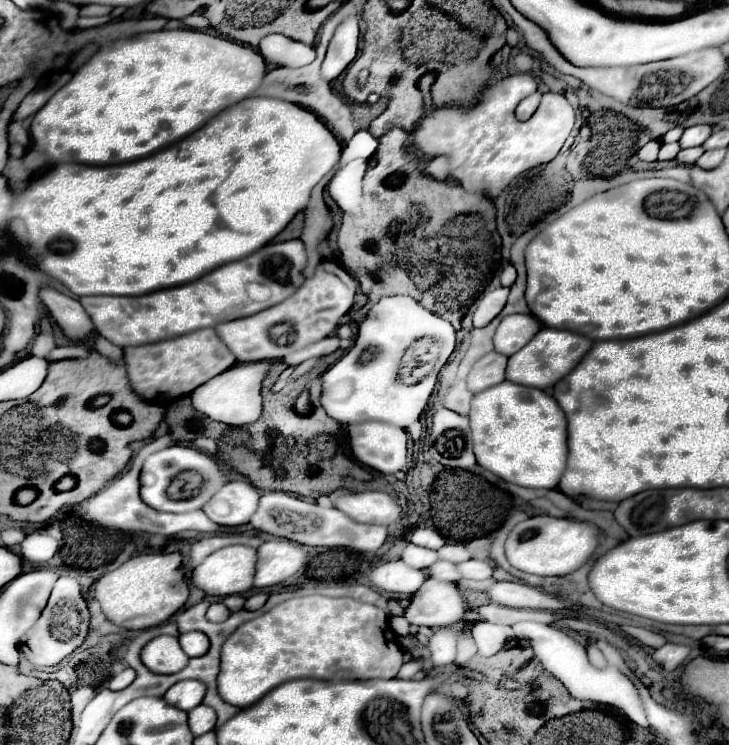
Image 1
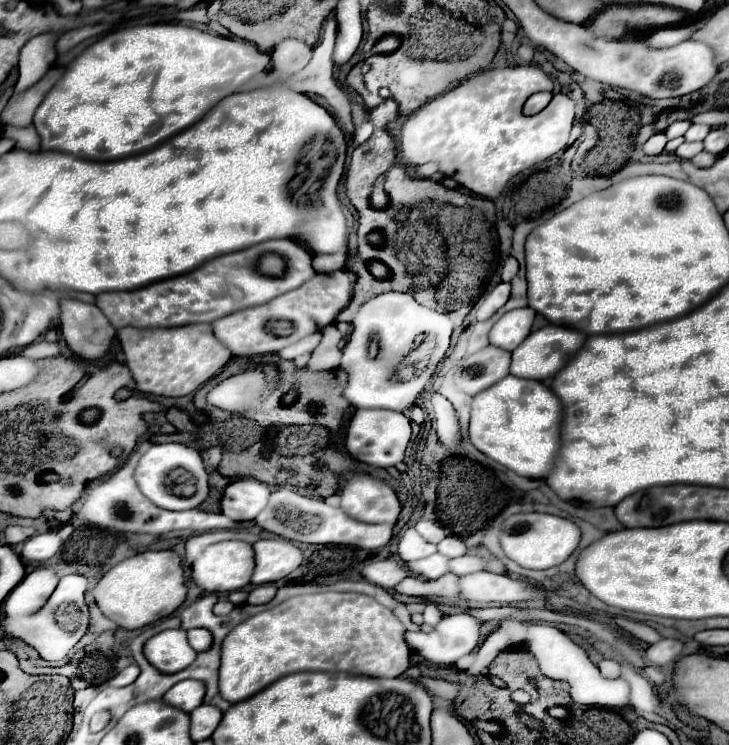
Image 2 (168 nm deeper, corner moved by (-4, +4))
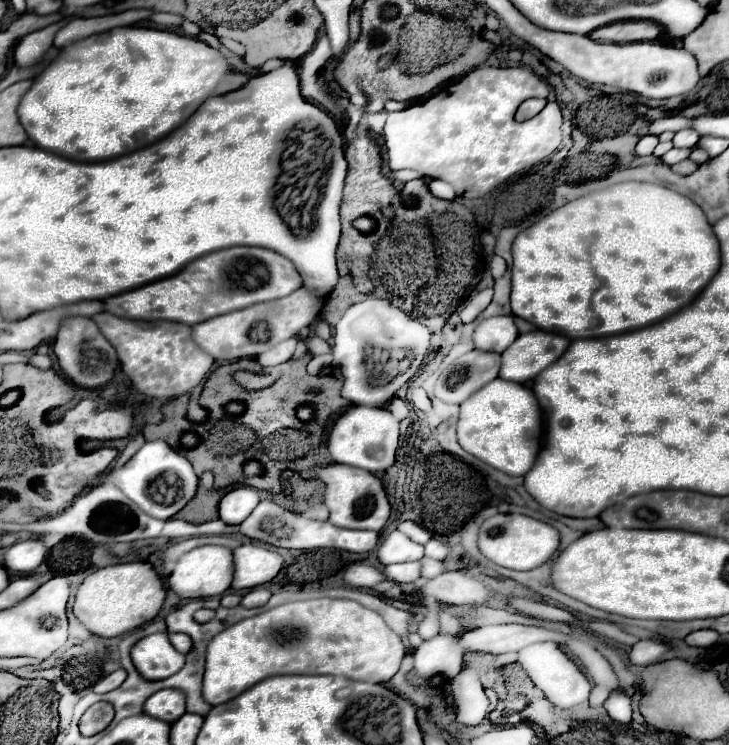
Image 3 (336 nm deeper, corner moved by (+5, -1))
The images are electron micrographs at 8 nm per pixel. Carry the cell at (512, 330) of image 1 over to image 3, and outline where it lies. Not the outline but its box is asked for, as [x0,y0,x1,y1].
[474,315,518,349]

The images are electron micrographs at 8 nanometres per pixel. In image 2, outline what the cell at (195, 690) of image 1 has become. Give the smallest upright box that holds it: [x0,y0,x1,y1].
[163,680,205,712]

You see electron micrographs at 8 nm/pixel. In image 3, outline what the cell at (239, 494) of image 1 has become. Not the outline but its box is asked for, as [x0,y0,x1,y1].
[220,487,260,525]

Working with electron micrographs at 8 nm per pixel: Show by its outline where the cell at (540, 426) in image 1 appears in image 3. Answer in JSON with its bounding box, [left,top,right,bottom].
[458,379,542,477]

